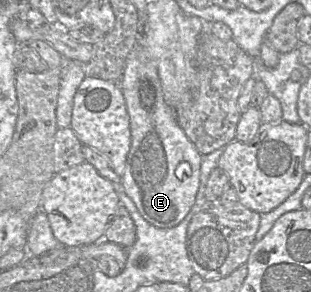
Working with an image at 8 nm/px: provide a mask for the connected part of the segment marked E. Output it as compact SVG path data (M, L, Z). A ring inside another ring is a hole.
M140 43L129 53L118 84L125 99L131 133L131 148L121 177L123 189L148 223L161 229L174 228L194 206L203 156L179 125L175 111L166 103L155 63L147 60Z

